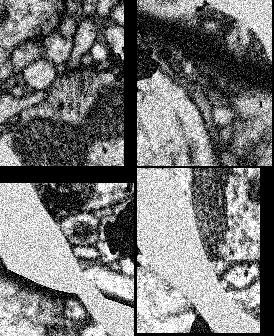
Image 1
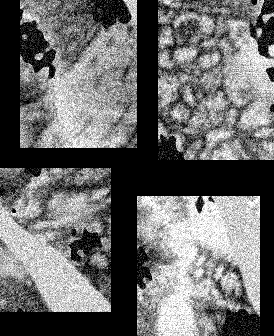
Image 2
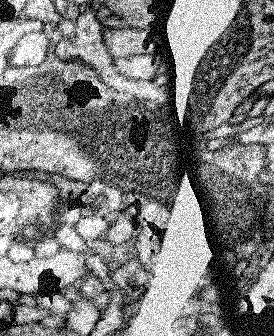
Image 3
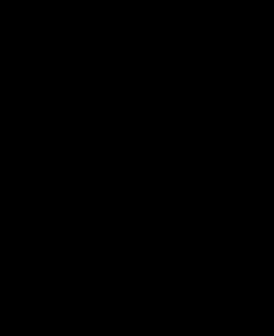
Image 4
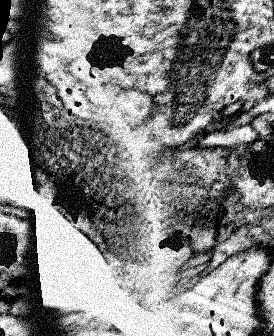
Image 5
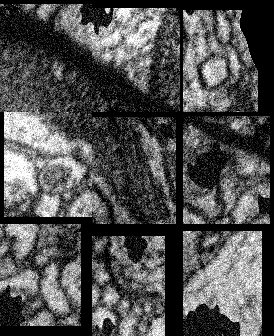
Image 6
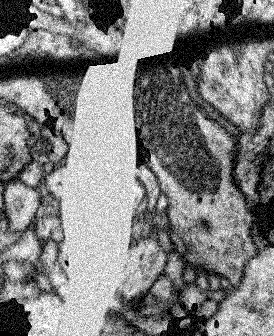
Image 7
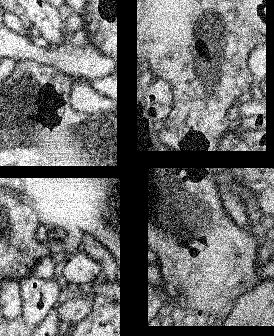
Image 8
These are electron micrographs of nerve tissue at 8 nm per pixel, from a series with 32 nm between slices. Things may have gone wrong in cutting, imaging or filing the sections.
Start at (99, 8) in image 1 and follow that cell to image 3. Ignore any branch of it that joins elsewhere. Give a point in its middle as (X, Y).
(40, 4)

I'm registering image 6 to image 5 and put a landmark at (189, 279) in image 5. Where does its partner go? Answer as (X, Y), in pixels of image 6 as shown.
(207, 250)

